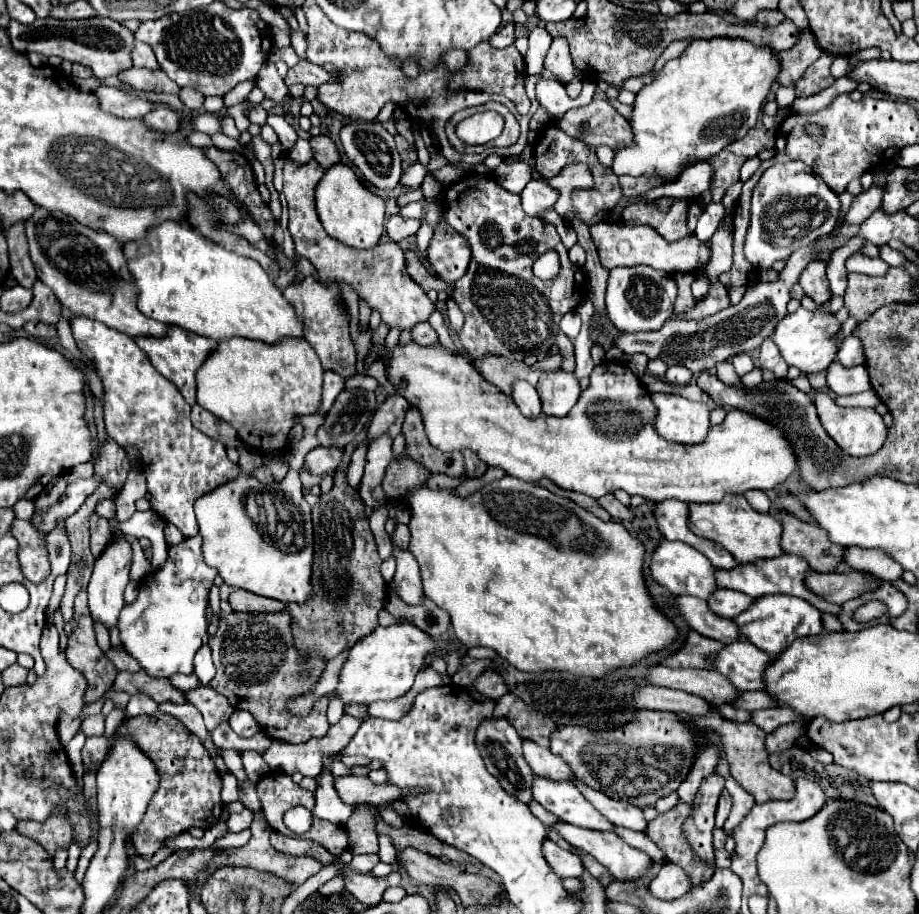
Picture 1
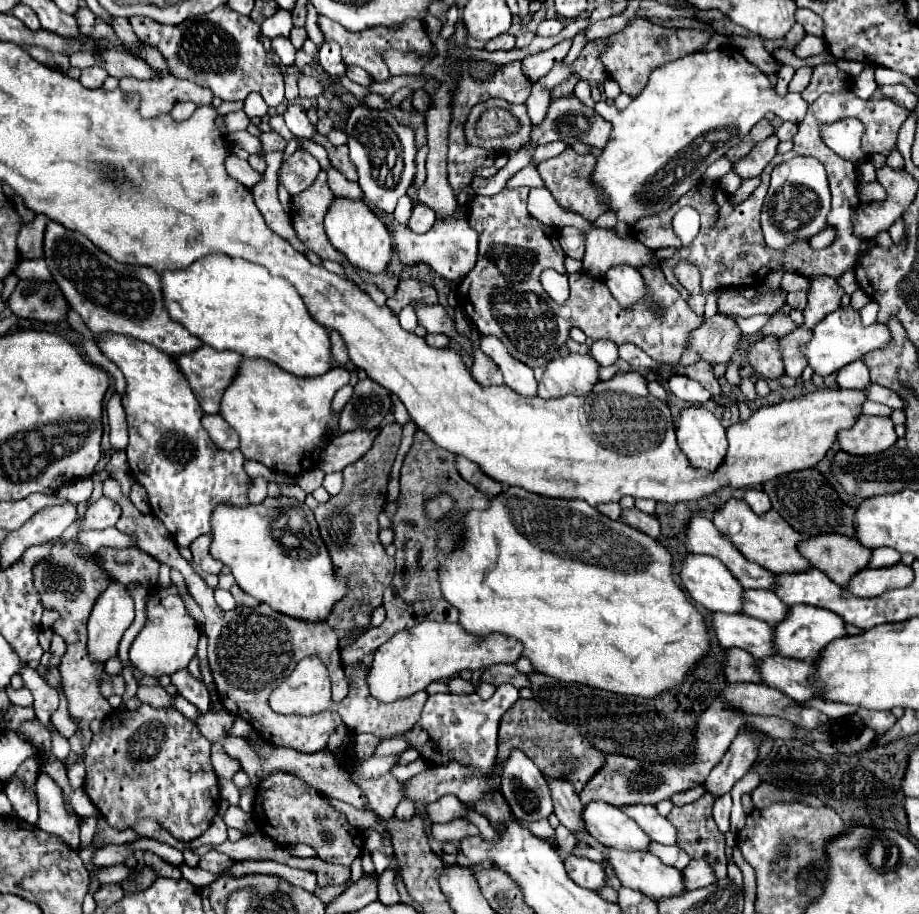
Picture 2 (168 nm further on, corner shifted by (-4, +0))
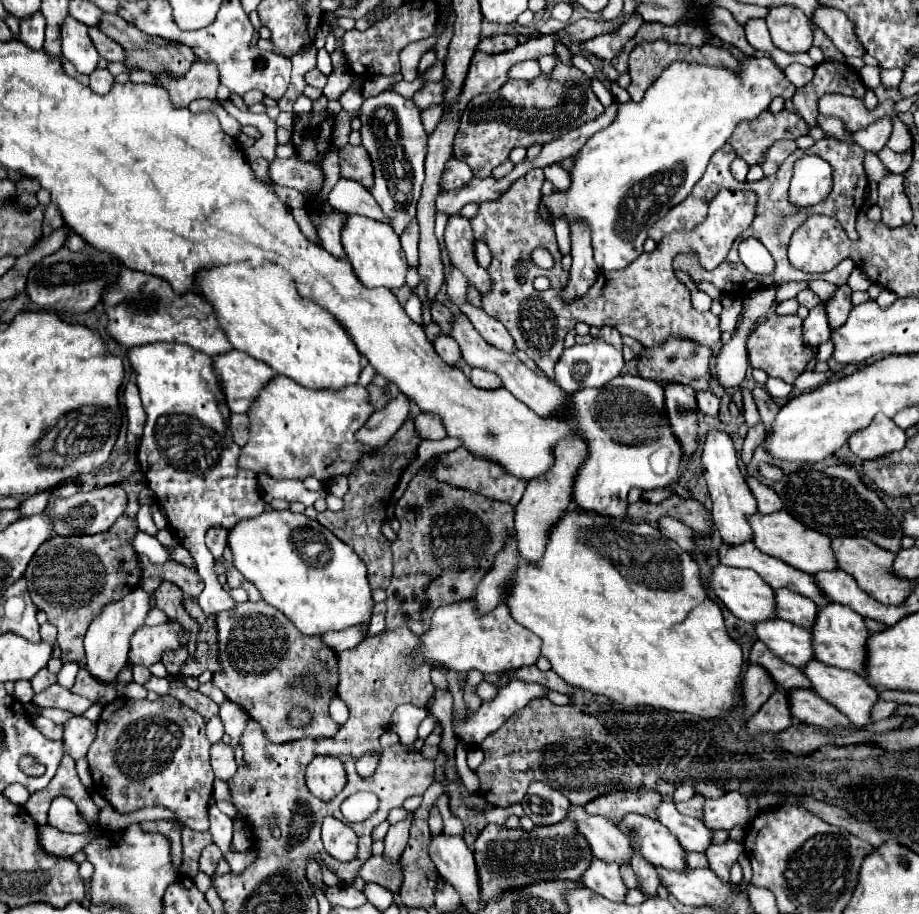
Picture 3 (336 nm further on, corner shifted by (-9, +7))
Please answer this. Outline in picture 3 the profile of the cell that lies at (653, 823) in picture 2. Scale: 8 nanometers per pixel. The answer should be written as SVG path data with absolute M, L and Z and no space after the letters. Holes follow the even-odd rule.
M662 802L660 808L656 808L656 816L678 838L684 850L706 852L710 846L710 830L702 824L702 820L682 816L672 802Z

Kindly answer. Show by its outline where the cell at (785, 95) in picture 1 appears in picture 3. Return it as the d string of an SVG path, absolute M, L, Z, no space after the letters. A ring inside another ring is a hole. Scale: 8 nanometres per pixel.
M790 64L790 66L784 68L784 74L794 86L800 88L814 78L814 68L808 68L808 66L802 66L802 64Z

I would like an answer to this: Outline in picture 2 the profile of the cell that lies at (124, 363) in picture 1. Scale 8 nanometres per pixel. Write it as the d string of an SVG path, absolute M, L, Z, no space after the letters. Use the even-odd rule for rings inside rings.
M99 335L97 341L99 349L123 371L127 379L127 391L123 399L123 407L127 413L127 425L129 425L129 445L127 445L127 461L131 475L139 485L145 487L149 497L149 507L153 515L167 527L167 531L173 535L175 543L179 547L189 547L199 535L211 533L211 513L217 505L235 505L235 507L247 507L247 491L251 479L247 477L243 465L243 453L241 451L223 451L219 449L207 431L201 425L201 417L205 415L199 407L191 387L187 385L185 375L179 371L175 359L159 351L157 347L151 347L149 343L139 343L137 339L131 339L127 335Z

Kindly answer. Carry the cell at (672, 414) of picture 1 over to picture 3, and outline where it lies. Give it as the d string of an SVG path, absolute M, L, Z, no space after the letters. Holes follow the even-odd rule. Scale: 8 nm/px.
M710 428L706 434L706 440L702 444L702 476L708 484L714 508L712 508L712 518L714 524L722 536L722 540L726 544L742 544L752 540L752 528L746 522L748 514L756 512L756 500L738 468L738 458L736 458L736 450L734 450L734 442L732 438L716 428Z

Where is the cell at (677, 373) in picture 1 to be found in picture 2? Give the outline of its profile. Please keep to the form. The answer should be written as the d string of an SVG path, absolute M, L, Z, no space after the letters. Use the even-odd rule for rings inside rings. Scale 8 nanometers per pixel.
M673 375L667 381L667 385L669 385L671 393L677 399L681 399L681 401L685 401L689 405L703 405L703 403L707 403L711 399L709 391L705 391L697 381L693 381L689 377L683 377L683 375Z

